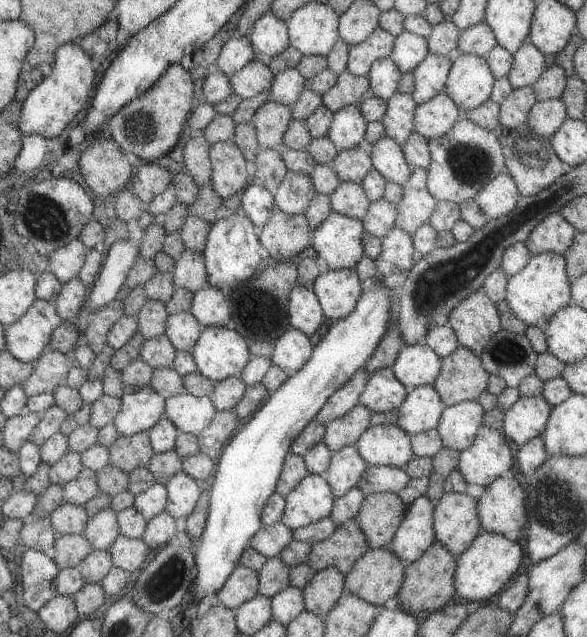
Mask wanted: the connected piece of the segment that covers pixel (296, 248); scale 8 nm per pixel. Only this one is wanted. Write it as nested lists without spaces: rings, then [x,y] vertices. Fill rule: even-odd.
[[[273,208],[267,221],[258,229],[258,242],[263,254],[270,256],[274,262],[281,260],[295,260],[307,245],[310,244],[309,226],[303,214],[287,215]]]

